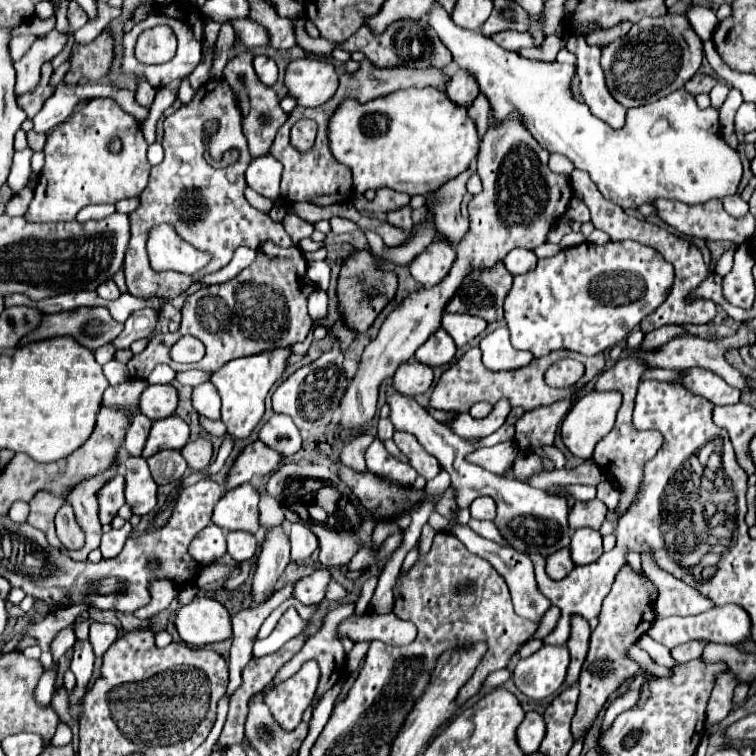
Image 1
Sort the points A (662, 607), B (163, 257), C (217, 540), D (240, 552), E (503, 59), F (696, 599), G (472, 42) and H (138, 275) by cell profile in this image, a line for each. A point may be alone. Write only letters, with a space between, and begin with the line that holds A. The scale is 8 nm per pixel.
A F
B
C
D
E G
H

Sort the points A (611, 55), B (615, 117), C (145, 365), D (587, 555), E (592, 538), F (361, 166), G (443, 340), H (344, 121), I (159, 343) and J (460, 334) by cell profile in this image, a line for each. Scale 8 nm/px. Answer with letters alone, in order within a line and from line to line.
A
B
C I
D E
F H
G
J

